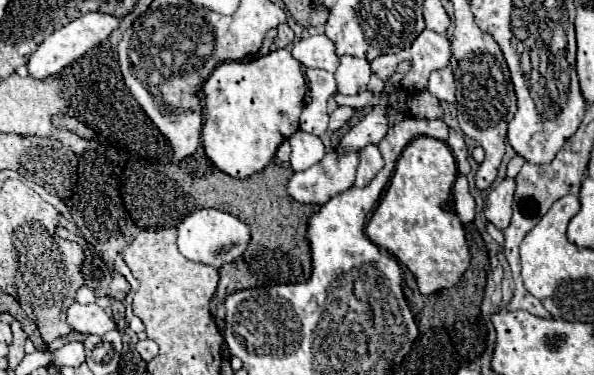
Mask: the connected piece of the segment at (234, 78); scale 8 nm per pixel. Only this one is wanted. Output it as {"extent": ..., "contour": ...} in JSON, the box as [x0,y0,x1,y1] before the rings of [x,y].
{"extent":[203,50,305,178],"contour":[[[275,50],[251,62],[221,62],[203,84],[203,148],[207,158],[233,178],[261,172],[275,158],[279,144],[299,130],[305,92],[301,64],[289,50]]]}

